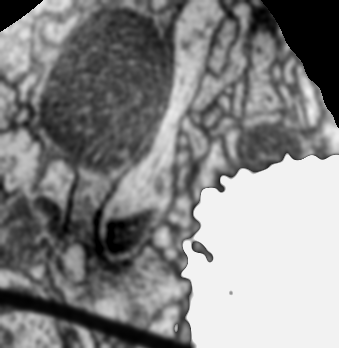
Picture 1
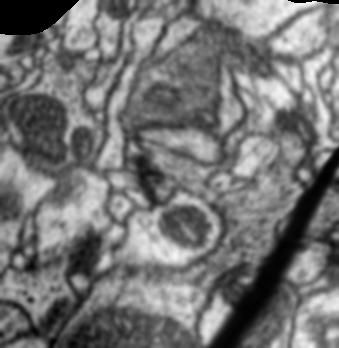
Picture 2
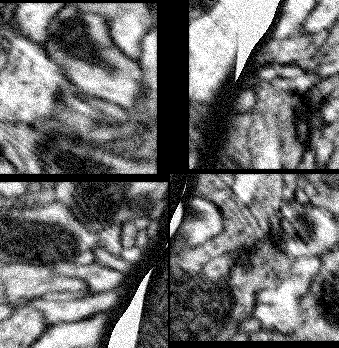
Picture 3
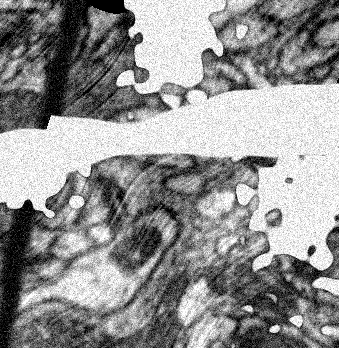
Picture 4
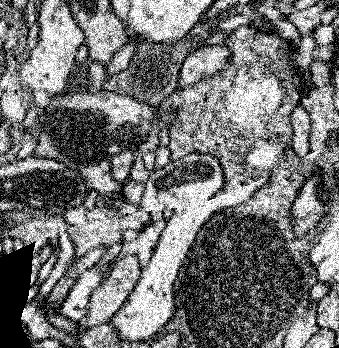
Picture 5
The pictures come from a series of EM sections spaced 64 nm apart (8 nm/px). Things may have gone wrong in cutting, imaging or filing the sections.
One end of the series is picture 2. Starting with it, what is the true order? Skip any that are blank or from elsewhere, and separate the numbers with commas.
2, 4, 1, 5, 3

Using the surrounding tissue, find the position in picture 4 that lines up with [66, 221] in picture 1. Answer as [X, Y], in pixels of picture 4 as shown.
[169, 291]

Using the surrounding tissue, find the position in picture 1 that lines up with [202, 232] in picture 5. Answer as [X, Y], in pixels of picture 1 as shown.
[159, 110]

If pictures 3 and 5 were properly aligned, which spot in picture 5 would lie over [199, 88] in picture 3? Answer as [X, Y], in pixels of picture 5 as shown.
[147, 37]

